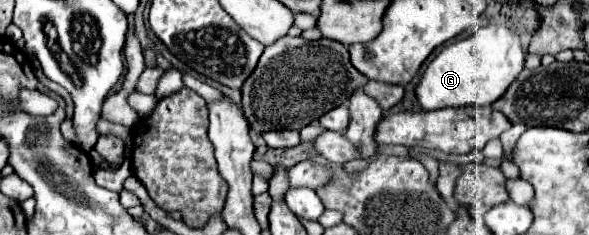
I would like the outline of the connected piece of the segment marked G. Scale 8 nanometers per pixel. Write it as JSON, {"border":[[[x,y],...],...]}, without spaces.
{"border":[[[487,25],[473,31],[465,39],[455,39],[427,65],[419,85],[415,87],[417,103],[423,111],[463,105],[491,105],[517,79],[525,63],[523,47],[515,31],[505,25]]]}

